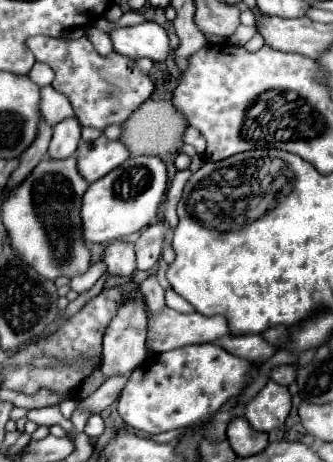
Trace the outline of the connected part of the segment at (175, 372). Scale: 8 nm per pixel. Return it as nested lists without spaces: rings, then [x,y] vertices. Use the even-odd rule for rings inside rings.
[[[213,343],[157,353],[131,373],[119,397],[119,415],[127,425],[151,435],[191,427],[213,415],[229,397],[239,395],[251,383],[249,365],[249,361],[239,361]]]

